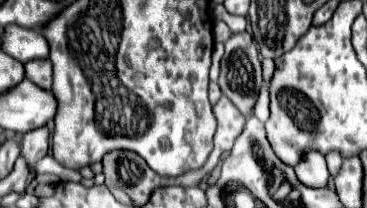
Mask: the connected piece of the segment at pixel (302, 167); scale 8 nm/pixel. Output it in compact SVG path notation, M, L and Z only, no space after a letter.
M307 152L307 156L303 156L303 160L295 166L295 172L299 180L309 188L327 188L331 178L325 156L319 152Z

